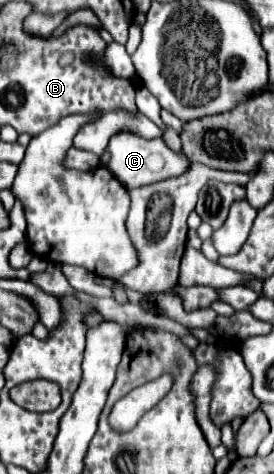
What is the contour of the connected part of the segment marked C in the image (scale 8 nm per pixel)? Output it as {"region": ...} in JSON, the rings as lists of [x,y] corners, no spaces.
{"region":[[[120,132],[116,136],[110,138],[108,150],[112,154],[112,160],[108,164],[110,172],[126,186],[126,188],[138,188],[150,182],[158,182],[158,180],[166,180],[166,178],[174,178],[174,176],[182,176],[184,172],[188,172],[190,168],[190,160],[184,158],[182,152],[172,152],[162,138],[154,138],[154,140],[146,140],[138,134],[130,134],[130,132]]]}

